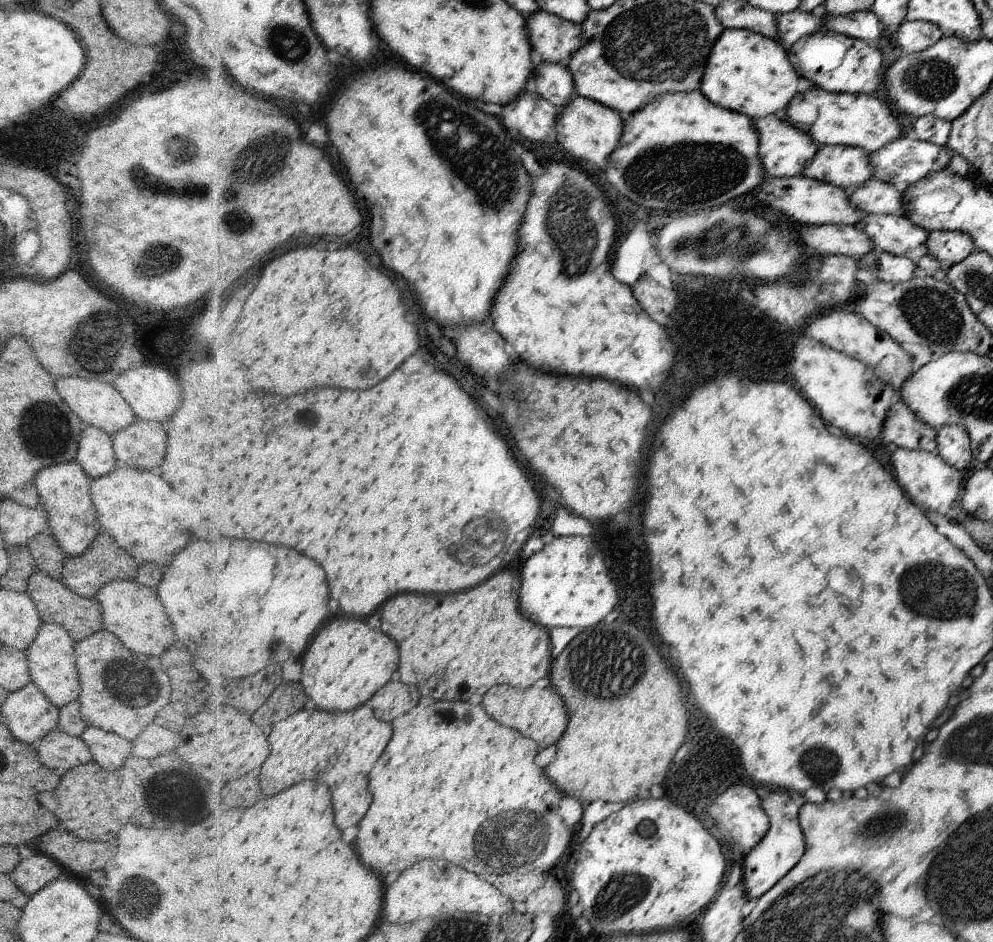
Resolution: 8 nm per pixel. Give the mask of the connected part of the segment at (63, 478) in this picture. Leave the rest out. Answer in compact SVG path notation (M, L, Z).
M76 461L53 465L36 474L35 486L43 500L41 506L49 515L47 527L67 555L82 555L98 535L99 521L91 502L92 484Z

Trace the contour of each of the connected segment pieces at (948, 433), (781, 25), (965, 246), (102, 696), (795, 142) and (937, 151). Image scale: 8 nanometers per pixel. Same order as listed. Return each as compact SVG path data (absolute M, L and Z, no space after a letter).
M954 424L954 426L943 426L936 430L936 454L940 455L946 464L966 472L973 458L971 437L968 436L966 428Z
M793 11L776 15L779 42L786 50L792 47L801 37L819 32L824 27L822 14Z
M934 230L927 241L928 254L940 262L962 262L968 254L975 251L974 241L969 234L958 231Z
M101 629L78 642L75 664L80 682L80 717L84 725L118 734L133 743L171 698L172 681L158 659L126 649L112 632Z
M779 114L759 119L756 121L755 127L759 132L760 162L769 176L778 176L778 178L788 176L790 178L792 175L802 174L804 166L810 162L810 158L816 154L816 150L819 150L820 144L814 142L806 130L800 130L787 123Z
M904 134L902 138L898 136L898 140L894 140L892 144L886 144L883 148L878 148L876 152L870 154L870 164L874 170L872 178L888 182L888 184L896 186L900 192L906 192L910 184L916 184L934 172L951 170L950 158L952 156L950 154L952 152L948 150L948 146L938 146L932 142L917 140L911 135Z

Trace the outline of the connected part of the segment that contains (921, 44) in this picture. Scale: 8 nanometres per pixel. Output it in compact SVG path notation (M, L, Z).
M905 20L897 31L896 42L904 55L926 51L944 38L942 30L923 21Z

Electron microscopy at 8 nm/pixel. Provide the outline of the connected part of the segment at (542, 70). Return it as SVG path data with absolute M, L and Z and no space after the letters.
M541 62L535 68L535 90L557 110L564 109L576 94L576 84L569 69L560 64Z

